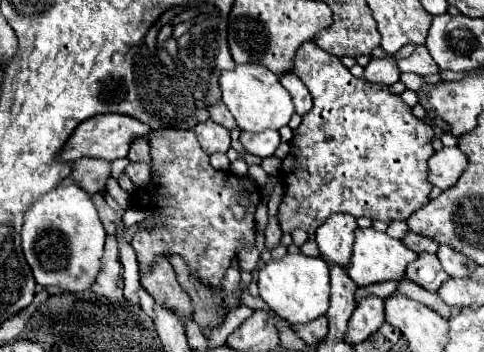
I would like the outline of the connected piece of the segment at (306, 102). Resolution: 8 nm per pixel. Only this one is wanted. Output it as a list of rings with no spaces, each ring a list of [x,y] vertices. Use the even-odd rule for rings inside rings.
[[[287,72],[281,76],[281,84],[285,86],[285,90],[293,96],[293,102],[297,106],[297,114],[307,114],[311,108],[313,108],[313,100],[311,100],[311,94],[307,90],[307,86],[293,74],[293,72]]]

